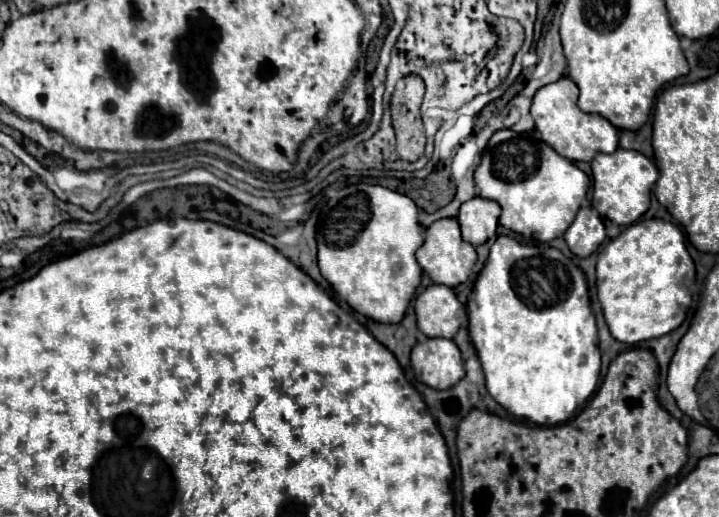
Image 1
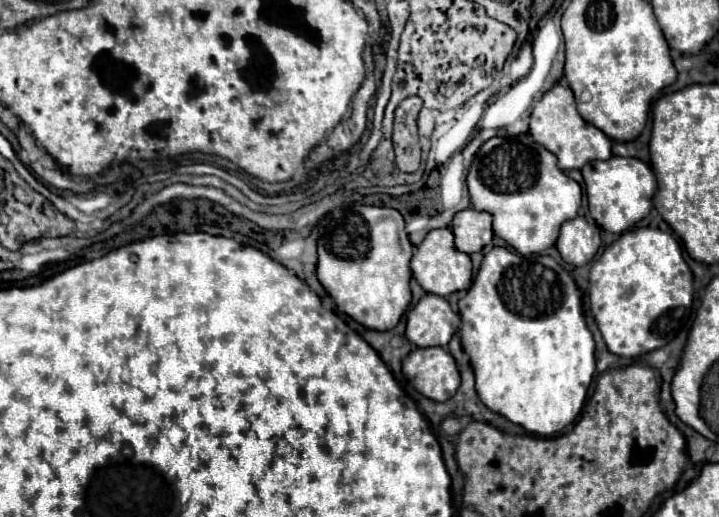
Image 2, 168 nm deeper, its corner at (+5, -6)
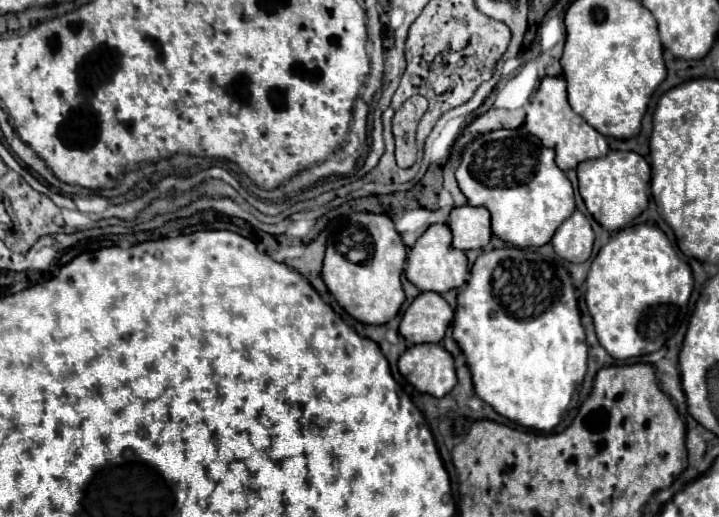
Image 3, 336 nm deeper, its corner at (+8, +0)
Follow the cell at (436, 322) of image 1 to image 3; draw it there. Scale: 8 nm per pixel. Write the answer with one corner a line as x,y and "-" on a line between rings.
420,293
406,309
400,335
410,343
440,343
454,311
438,293

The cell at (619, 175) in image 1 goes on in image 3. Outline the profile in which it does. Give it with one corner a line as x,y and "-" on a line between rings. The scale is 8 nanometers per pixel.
610,151
606,157
580,163
576,171
578,171
578,191
586,203
586,209
604,229
608,229
608,231
622,229
646,209
646,205
648,205
646,189
650,183
650,165
646,163
646,159
642,155
632,153
632,151

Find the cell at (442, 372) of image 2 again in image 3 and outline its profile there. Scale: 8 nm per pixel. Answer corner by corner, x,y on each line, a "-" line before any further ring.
412,345
400,357
398,369
420,393
434,397
448,395
456,385
454,359
440,345

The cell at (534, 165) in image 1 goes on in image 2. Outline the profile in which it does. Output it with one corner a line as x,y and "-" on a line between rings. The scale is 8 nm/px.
529,133
517,135
517,137
493,137
477,151
469,175
467,175
471,205
477,211
487,211
493,215
493,233
507,241
517,253
531,255
545,251
555,245
559,237
559,229
565,221
571,221
577,217
577,211
581,207
581,185
565,175
557,167
557,159
553,153
549,153
543,145
535,143

